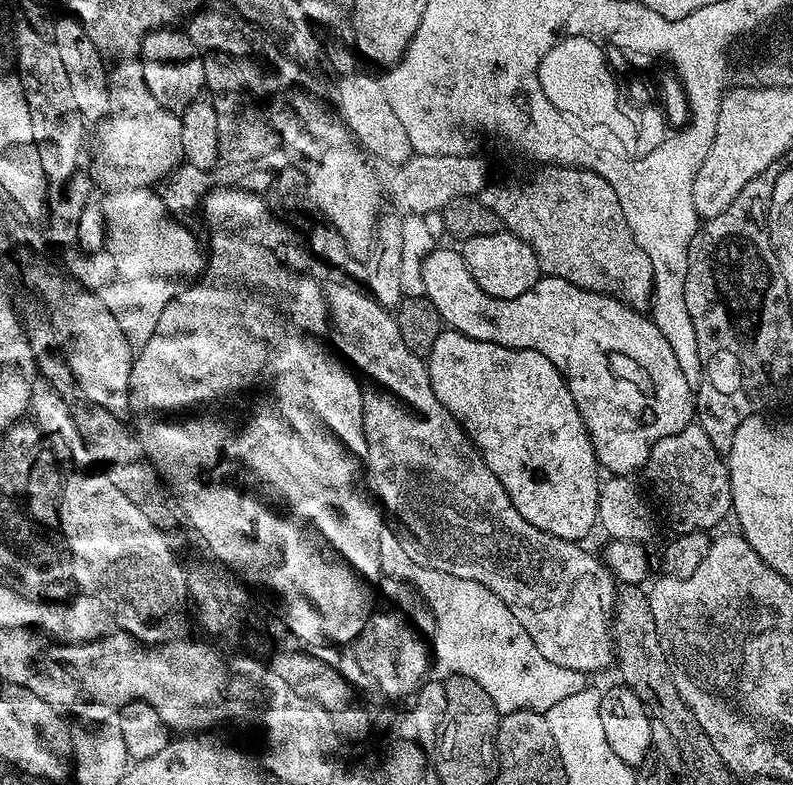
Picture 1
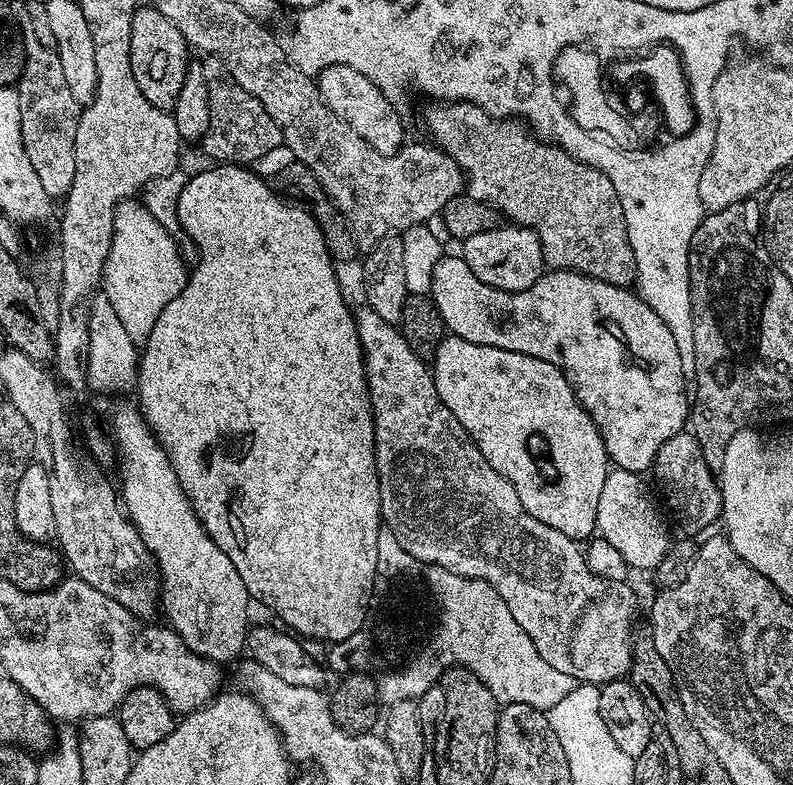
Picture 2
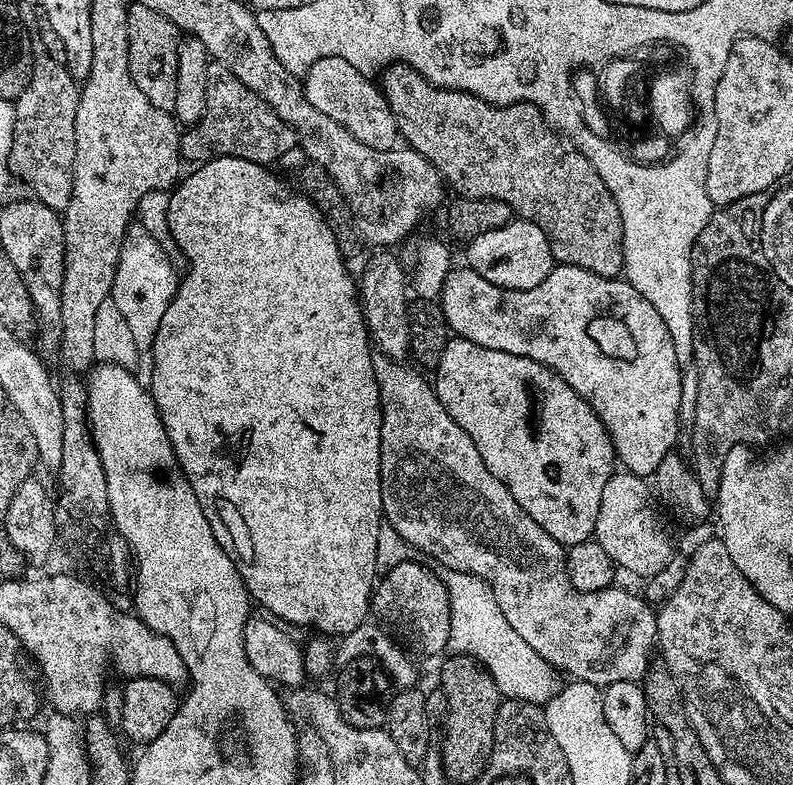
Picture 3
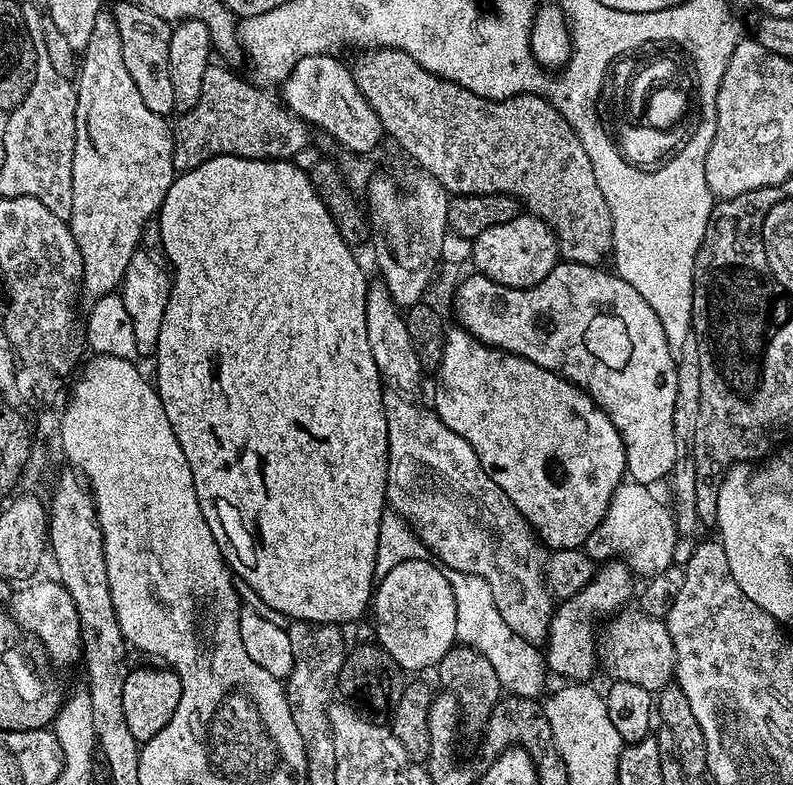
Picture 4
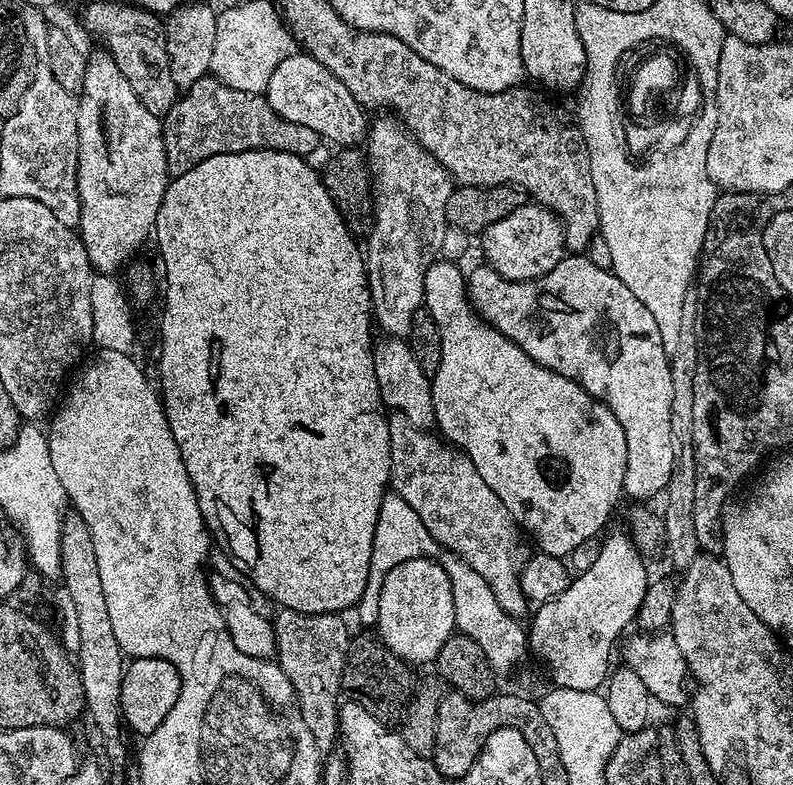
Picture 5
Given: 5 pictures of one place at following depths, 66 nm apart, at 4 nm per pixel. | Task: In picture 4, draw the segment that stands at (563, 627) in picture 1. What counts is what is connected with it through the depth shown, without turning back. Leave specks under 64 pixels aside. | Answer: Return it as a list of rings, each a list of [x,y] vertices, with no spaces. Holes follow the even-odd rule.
[[[388,390],[384,393],[384,409],[386,410],[386,426],[388,427],[387,507],[391,511],[397,512],[415,530],[417,538],[428,547],[429,553],[445,569],[452,572],[474,574],[485,580],[492,587],[494,606],[498,606],[498,614],[502,614],[506,626],[510,626],[510,630],[514,630],[514,634],[526,638],[532,644],[539,645],[548,635],[548,622],[552,619],[554,611],[553,597],[549,593],[548,585],[544,583],[544,565],[548,563],[549,557],[545,545],[528,524],[528,519],[520,513],[518,506],[514,506],[514,502],[510,502],[510,498],[506,498],[502,486],[498,486],[498,482],[494,482],[494,478],[490,478],[490,474],[486,474],[486,470],[482,470],[482,462],[478,462],[478,454],[474,454],[474,446],[470,446],[470,442],[466,442],[466,438],[462,438],[462,434],[454,434],[454,430],[450,430],[450,426],[446,426],[446,422],[442,422],[442,418],[436,415],[431,407],[423,408],[420,404],[411,404],[408,399],[407,395],[396,390]],[[621,610],[611,617],[603,625],[602,635],[596,641],[596,659],[599,667],[613,681],[625,680],[642,686],[642,690],[658,694],[663,688],[673,683],[676,675],[676,655],[674,654],[674,642],[670,642],[670,630],[664,620],[650,618],[642,611]]]

